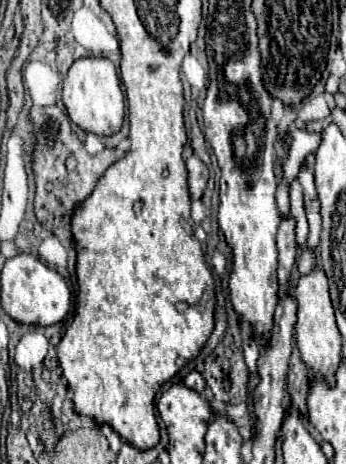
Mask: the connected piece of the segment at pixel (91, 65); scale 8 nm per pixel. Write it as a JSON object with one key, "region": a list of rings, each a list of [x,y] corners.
{"region":[[[81,58],[73,62],[63,84],[61,96],[67,116],[83,132],[93,132],[95,136],[113,136],[121,130],[125,118],[125,94],[119,82],[117,68],[107,58]]]}

